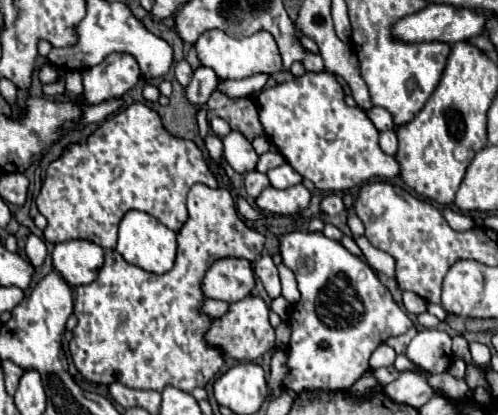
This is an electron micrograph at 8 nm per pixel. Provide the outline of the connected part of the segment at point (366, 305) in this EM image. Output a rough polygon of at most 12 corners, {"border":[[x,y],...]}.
{"border":[[322,232],[282,236],[302,294],[284,388],[344,390],[412,326]]}

